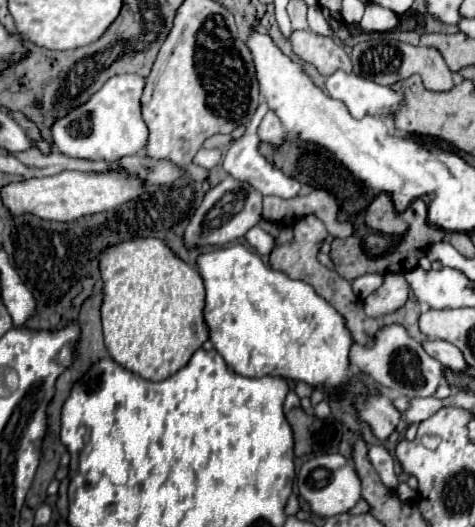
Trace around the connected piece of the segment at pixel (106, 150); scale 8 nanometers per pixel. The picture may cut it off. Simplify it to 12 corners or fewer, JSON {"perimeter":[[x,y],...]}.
{"perimeter":[[119,74],[53,124],[73,158],[113,162],[147,146],[145,80]]}

